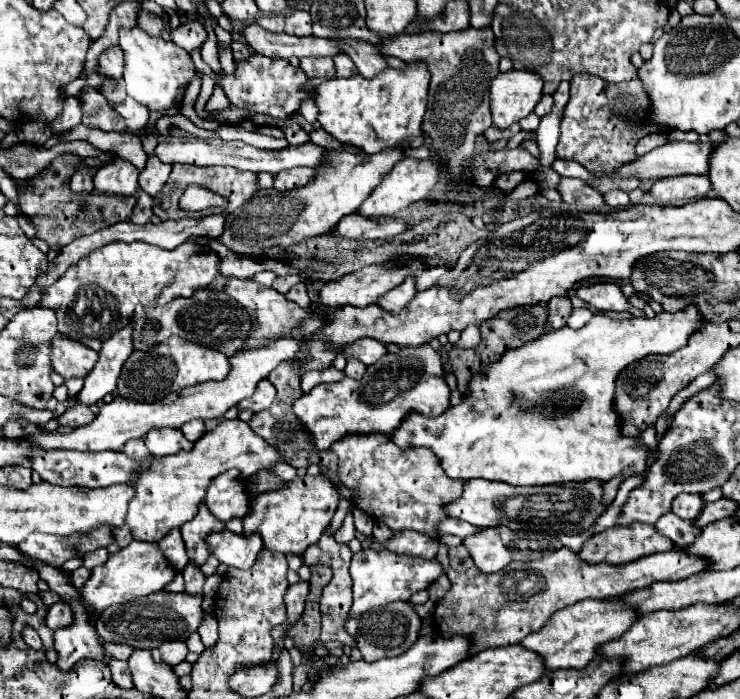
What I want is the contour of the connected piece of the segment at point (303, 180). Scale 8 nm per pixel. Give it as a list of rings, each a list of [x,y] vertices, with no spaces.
[[[292,168],[292,170],[284,170],[284,172],[276,174],[274,188],[278,192],[288,192],[288,190],[306,186],[314,178],[316,178],[316,170],[314,168]]]

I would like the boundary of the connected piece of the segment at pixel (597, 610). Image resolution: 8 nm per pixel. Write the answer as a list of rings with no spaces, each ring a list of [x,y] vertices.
[[[584,600],[552,614],[544,628],[528,634],[524,640],[520,640],[520,646],[536,652],[542,658],[546,672],[558,668],[584,668],[596,656],[596,644],[604,644],[604,640],[620,636],[620,632],[624,632],[624,628],[628,628],[628,624],[632,624],[636,618],[638,616],[632,616],[628,608],[612,604],[612,600]]]

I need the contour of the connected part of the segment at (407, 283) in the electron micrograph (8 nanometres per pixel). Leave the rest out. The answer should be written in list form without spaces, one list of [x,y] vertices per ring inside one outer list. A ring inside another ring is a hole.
[[[406,276],[404,282],[396,288],[392,288],[392,292],[386,292],[384,296],[380,296],[378,304],[386,310],[386,312],[400,312],[414,296],[416,296],[416,276]]]

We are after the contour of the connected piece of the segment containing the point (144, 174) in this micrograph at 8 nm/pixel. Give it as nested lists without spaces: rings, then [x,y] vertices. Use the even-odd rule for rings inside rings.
[[[150,156],[146,162],[146,168],[140,172],[140,188],[154,198],[166,184],[170,176],[170,168],[172,166],[160,162],[156,156]]]

